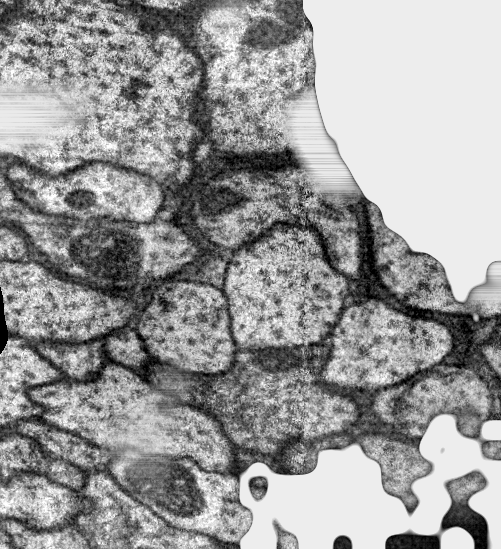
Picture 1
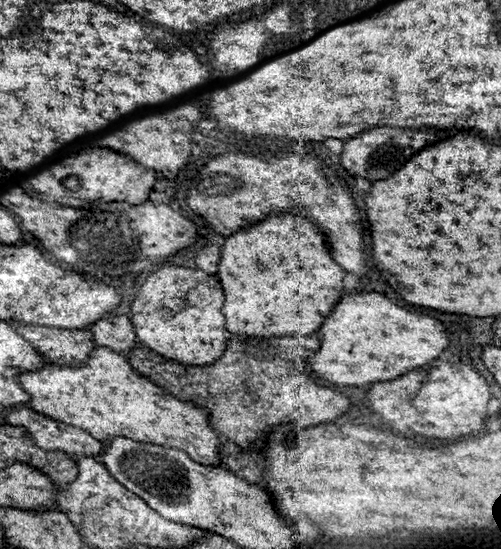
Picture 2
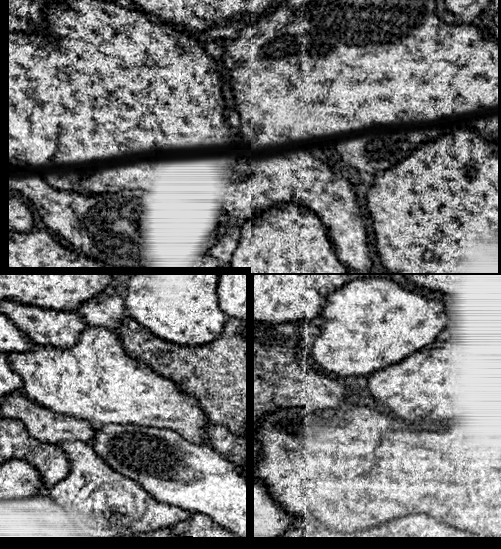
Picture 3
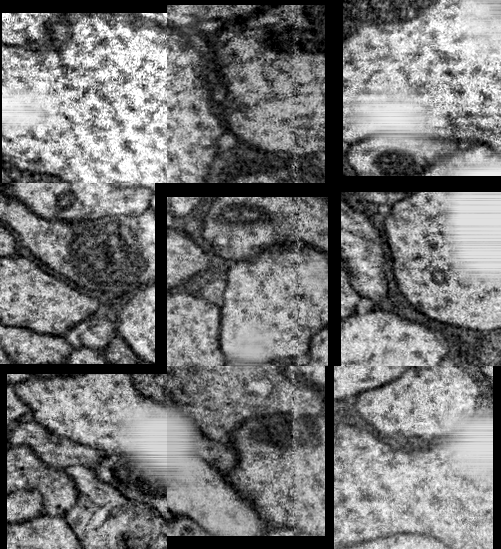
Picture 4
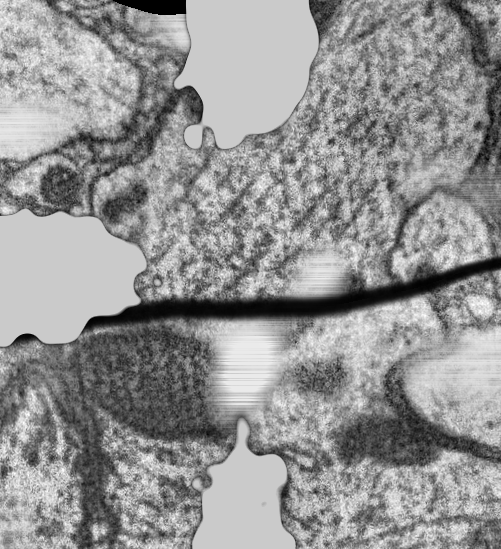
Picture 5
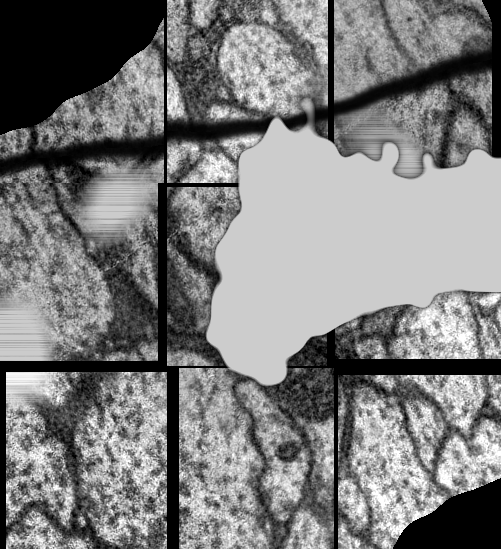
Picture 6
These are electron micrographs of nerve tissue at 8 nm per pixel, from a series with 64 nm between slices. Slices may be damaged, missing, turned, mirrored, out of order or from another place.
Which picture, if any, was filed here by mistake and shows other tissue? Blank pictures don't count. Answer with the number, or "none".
5

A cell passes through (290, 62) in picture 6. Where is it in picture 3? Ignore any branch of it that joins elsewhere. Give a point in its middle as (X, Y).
(445, 380)

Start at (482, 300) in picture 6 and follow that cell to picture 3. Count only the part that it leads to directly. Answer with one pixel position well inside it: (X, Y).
(192, 477)

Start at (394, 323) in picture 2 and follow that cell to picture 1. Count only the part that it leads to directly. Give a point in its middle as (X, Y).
(375, 347)

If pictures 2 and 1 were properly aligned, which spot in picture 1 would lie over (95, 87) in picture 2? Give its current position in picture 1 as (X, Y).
(88, 72)

